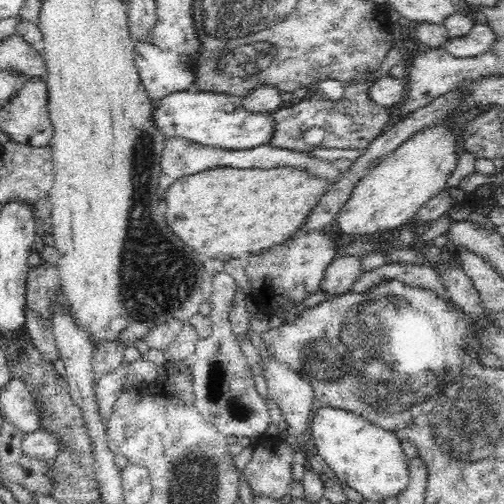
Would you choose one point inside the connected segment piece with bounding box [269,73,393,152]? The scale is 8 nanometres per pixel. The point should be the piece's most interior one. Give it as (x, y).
(354, 120)

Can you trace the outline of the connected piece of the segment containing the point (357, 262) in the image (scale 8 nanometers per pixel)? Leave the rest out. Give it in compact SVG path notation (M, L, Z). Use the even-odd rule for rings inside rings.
M344 255L334 259L325 273L325 280L320 291L331 296L352 291L354 283L364 273L362 257Z

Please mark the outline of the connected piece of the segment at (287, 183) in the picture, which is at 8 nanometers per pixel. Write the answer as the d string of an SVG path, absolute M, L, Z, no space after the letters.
M289 165L269 169L250 168L242 170L239 168L214 168L204 172L198 172L198 174L182 176L180 179L176 180L176 182L166 190L166 205L163 207L162 212L172 232L180 237L184 243L192 247L192 249L198 251L198 254L203 254L206 258L226 262L230 260L230 258L244 259L245 256L250 253L265 251L273 246L282 244L286 239L298 233L298 228L302 227L302 224L305 224L306 216L309 216L310 212L314 211L316 204L321 200L321 196L324 196L330 187L329 176L310 175L310 172L306 171L306 169Z

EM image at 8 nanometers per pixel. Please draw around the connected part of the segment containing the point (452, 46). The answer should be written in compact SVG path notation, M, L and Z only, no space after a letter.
M474 24L472 30L462 38L450 38L442 52L460 58L484 55L496 44L496 34L488 24Z

